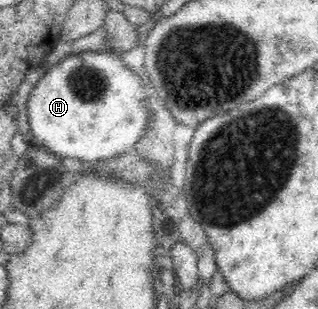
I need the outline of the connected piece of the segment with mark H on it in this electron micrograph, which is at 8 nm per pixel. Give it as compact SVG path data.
M104 49L70 54L58 60L58 64L48 68L48 72L36 84L31 85L25 107L30 132L34 135L33 145L57 156L85 160L88 163L135 150L150 122L144 98L150 98L151 93L151 82L141 80L119 55L108 53Z

